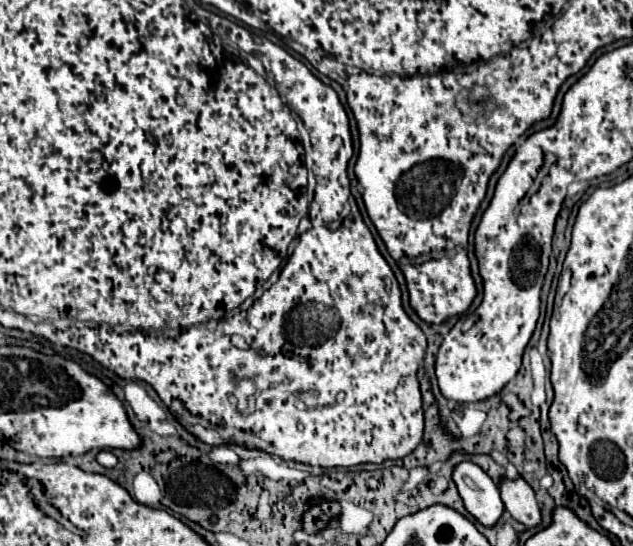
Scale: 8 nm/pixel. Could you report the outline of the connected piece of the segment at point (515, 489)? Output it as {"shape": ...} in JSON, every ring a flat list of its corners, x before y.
{"shape":[[503,480,501,486,501,498,505,502,507,512,521,524,533,528,541,524,541,508,537,504,533,488,523,480]]}

